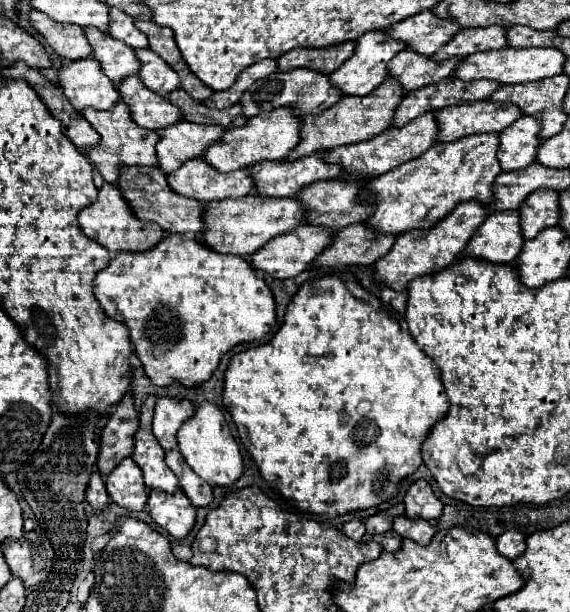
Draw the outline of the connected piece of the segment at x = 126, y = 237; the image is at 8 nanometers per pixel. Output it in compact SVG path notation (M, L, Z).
M105 183L99 189L95 203L81 209L79 225L81 225L83 233L87 233L87 237L95 239L99 245L103 245L109 251L151 249L155 245L155 241L159 241L159 237L163 237L163 231L159 229L159 225L155 225L153 221L149 223L149 221L141 221L139 217L135 217L135 213L127 205L127 199L123 199L123 193L119 193L117 185L111 185L111 183Z

